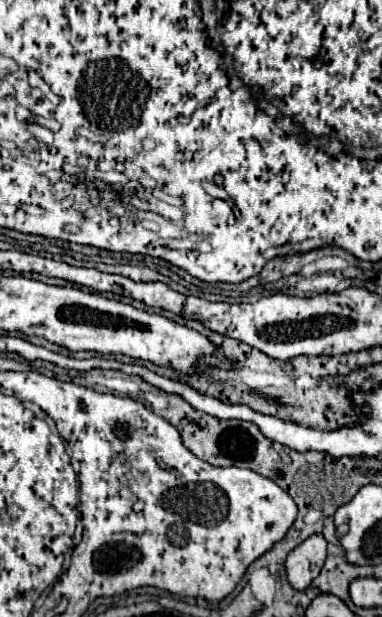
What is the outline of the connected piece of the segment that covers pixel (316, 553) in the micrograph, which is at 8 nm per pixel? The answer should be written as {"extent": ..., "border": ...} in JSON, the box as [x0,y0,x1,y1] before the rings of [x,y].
{"extent":[285,533,327,589],"border":[[[321,533],[311,535],[301,545],[297,545],[285,561],[287,579],[293,589],[307,589],[311,581],[321,573],[327,557],[327,541]]]}

